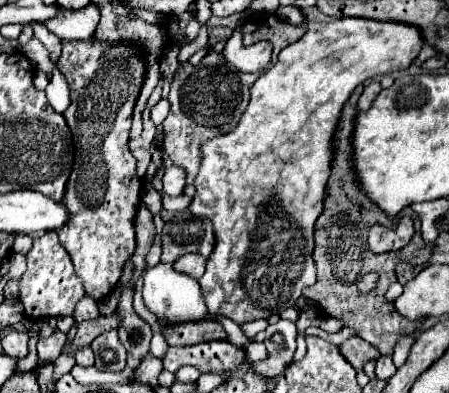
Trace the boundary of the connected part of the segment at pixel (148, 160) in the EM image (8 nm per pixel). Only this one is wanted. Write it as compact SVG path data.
M159 80L157 88L153 90L153 94L151 94L151 98L149 98L145 110L143 110L143 132L141 132L141 136L129 142L129 148L131 148L133 156L137 158L137 174L145 182L149 182L155 176L155 172L159 170L159 166L161 166L161 152L153 144L153 140L155 140L155 126L149 120L149 110L153 108L155 102L161 100L161 90L163 90L163 80Z

